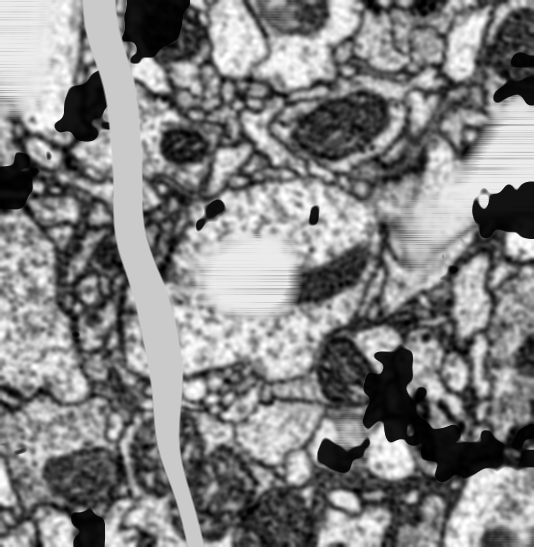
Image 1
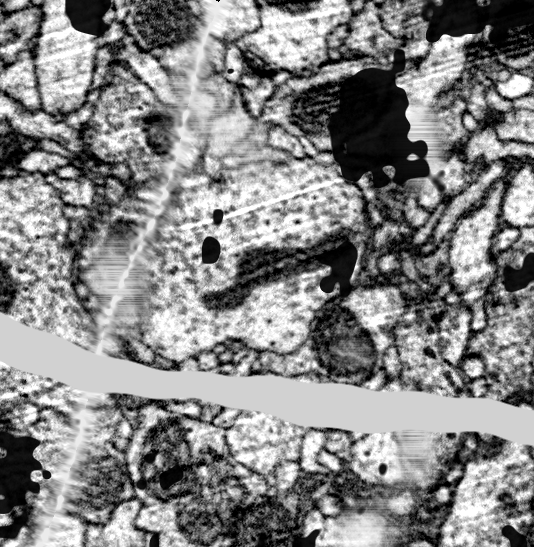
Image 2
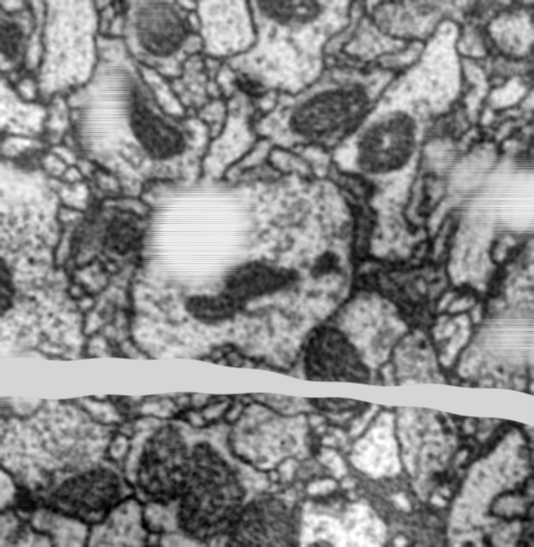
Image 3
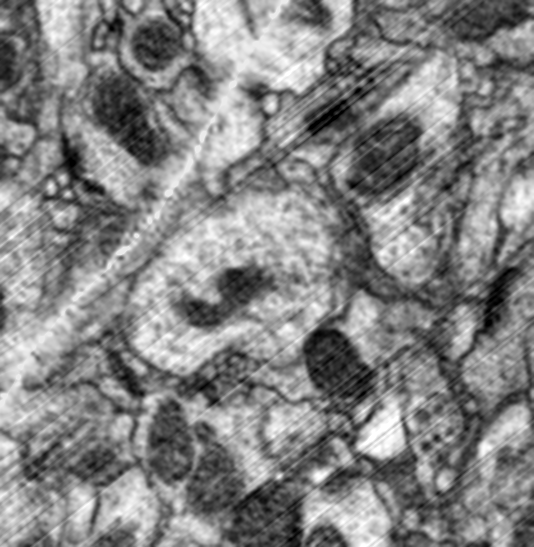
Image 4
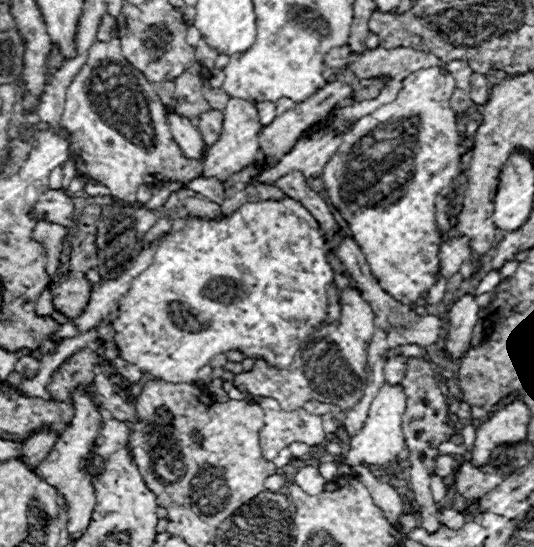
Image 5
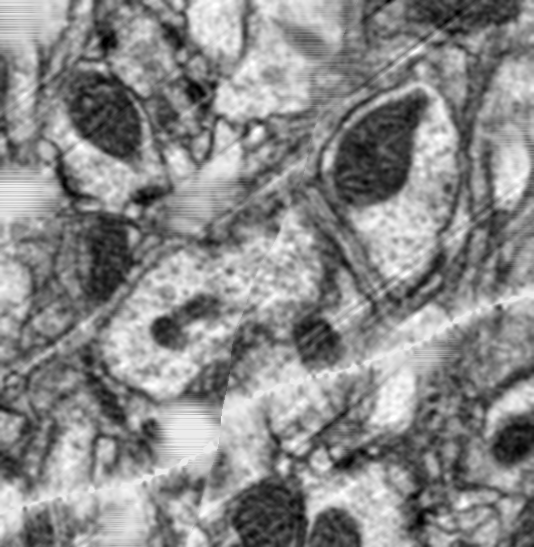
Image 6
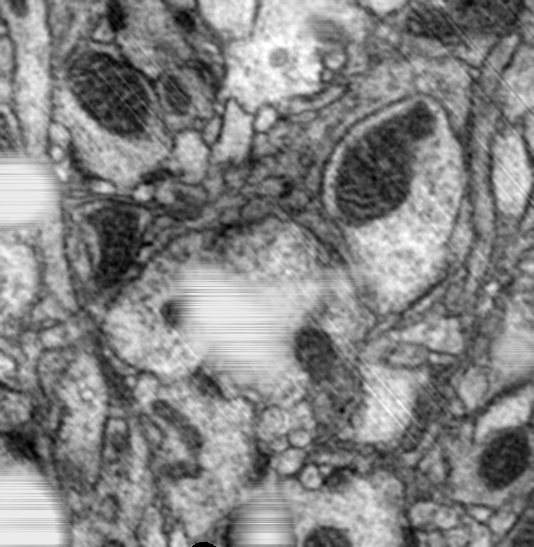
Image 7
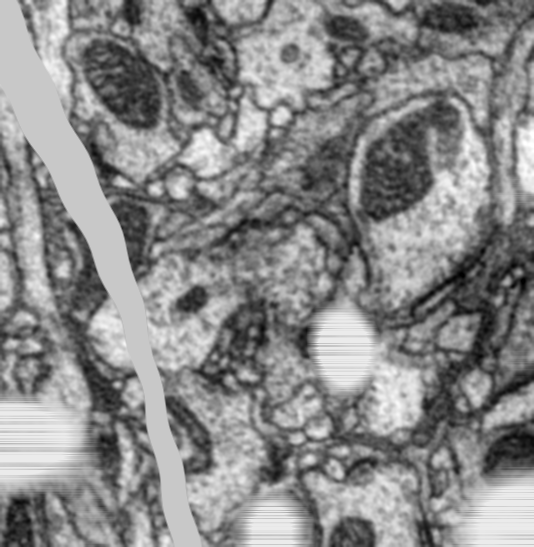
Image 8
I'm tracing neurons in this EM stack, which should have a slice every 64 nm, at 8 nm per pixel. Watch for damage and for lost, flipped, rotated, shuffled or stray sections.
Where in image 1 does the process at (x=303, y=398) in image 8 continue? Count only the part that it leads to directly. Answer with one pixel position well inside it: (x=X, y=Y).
(x=276, y=427)

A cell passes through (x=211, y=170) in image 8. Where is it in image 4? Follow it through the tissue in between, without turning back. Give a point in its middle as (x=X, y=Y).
(x=176, y=129)

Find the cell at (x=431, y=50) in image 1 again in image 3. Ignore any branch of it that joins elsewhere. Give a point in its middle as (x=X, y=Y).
(x=402, y=60)

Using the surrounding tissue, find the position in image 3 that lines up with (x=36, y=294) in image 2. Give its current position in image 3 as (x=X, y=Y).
(x=36, y=292)

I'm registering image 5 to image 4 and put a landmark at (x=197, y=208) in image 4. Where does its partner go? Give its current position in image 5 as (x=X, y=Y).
(x=193, y=216)

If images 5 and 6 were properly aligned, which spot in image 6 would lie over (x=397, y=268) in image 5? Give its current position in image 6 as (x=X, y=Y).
(x=395, y=255)

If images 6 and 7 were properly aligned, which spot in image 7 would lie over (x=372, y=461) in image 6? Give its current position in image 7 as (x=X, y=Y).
(x=361, y=479)

